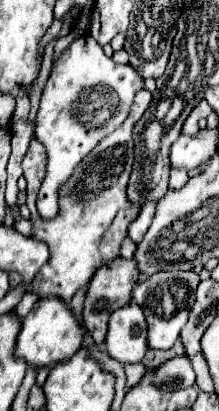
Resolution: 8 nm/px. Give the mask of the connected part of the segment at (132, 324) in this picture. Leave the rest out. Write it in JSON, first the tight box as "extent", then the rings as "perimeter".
{"extent":[106,302,148,364],"perimeter":[[[130,302],[110,314],[106,352],[110,358],[128,364],[140,362],[148,350],[146,344],[146,320],[136,302]]]}

